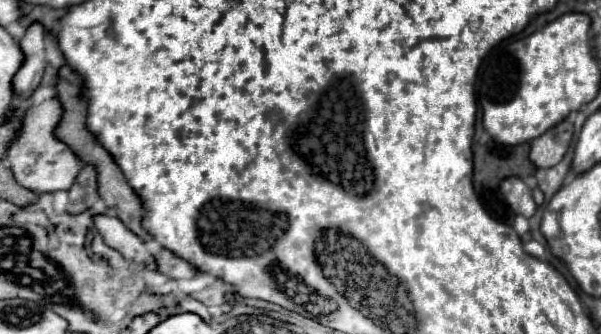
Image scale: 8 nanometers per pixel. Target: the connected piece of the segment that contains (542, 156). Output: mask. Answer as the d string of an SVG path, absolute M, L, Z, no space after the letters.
M563 120L555 128L547 130L543 136L535 138L531 142L531 162L537 168L551 168L561 162L565 152L569 150L573 140L573 124L569 120Z

